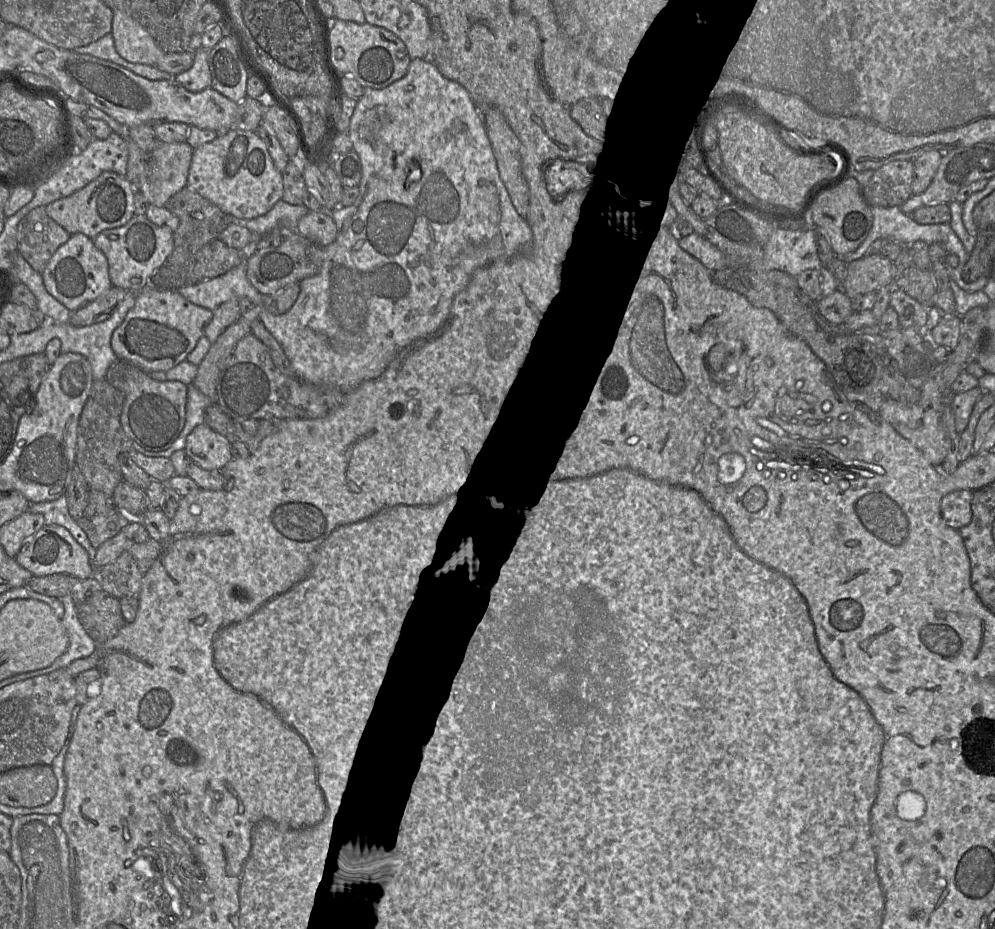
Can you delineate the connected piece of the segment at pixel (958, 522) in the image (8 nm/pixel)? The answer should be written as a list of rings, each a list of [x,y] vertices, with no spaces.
[[[960,489],[946,494],[941,499],[941,516],[948,526],[958,530],[969,524],[972,517],[972,493],[973,491],[968,489]]]

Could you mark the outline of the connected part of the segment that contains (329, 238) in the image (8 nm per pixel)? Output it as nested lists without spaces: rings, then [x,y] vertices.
[[[309,211],[298,221],[296,231],[320,247],[328,246],[337,237],[335,222],[322,211]]]

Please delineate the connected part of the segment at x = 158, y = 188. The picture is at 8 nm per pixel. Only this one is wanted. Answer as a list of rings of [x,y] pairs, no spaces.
[[[187,142],[163,143],[150,153],[146,181],[136,190],[148,204],[164,207],[170,197],[187,186],[193,150]]]

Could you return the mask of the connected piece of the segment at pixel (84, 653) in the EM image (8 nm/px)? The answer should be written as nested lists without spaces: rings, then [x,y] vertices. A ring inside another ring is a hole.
[[[71,594],[65,595],[60,600],[64,605],[61,621],[69,637],[69,645],[51,665],[51,672],[67,668],[74,660],[88,657],[97,649],[97,644],[86,633],[77,617],[76,605]]]

